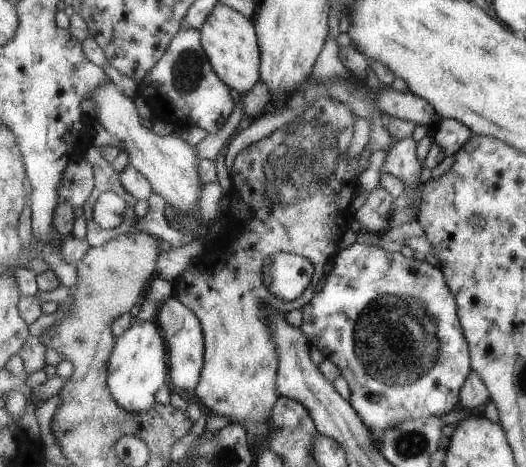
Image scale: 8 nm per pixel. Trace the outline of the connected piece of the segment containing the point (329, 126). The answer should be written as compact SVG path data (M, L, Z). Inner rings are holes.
M321 96L292 122L241 150L231 170L235 188L245 194L245 203L253 202L247 209L251 218L243 222L229 216L230 223L225 231L217 238L205 242L199 254L190 259L186 269L173 280L174 296L197 314L205 330L205 364L195 390L196 396L209 413L228 416L235 423L243 424L251 433L249 436L253 436L259 445L267 444L267 438L271 436L269 418L281 395L278 391L280 352L277 351L277 340L273 338L269 314L265 314L265 310L275 307L275 310L287 309L293 312L309 304L323 276L329 273L325 266L341 252L339 240L346 230L354 226L350 204L357 196L362 172L357 172L359 158L351 160L348 156L356 133L357 117L349 104L339 102L333 96ZM281 252L310 258L316 268L311 284L294 301L277 298L265 284L263 268L266 259Z

